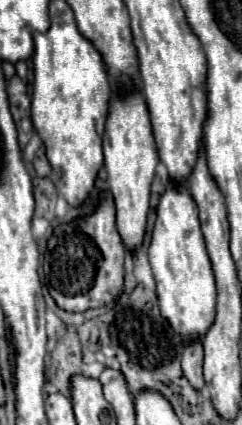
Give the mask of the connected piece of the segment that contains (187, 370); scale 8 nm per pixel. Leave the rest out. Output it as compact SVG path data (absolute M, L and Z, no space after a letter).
M196 340L194 344L186 346L186 350L184 350L184 358L182 358L182 370L184 370L184 376L188 378L188 382L190 382L196 390L202 390L202 388L204 388L202 362L204 362L202 342Z

